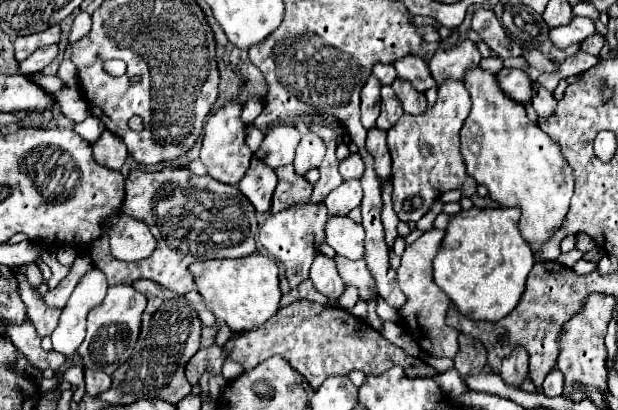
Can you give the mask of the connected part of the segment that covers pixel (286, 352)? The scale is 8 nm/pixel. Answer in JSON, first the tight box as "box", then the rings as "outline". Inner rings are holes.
{"box":[225,300,439,390],"outline":[[[297,300],[289,306],[283,306],[271,320],[267,320],[267,324],[231,338],[225,348],[229,350],[229,360],[241,362],[245,370],[253,370],[271,356],[283,356],[301,376],[305,376],[313,390],[317,390],[327,376],[347,376],[351,370],[361,370],[363,374],[381,374],[391,366],[401,366],[411,378],[433,378],[439,374],[423,360],[407,356],[401,348],[385,340],[379,332],[353,314],[309,300]]]}

